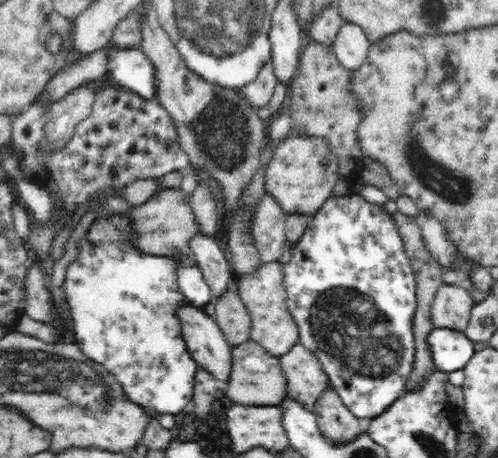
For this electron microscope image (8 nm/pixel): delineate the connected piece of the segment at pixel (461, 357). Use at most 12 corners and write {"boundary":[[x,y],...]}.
{"boundary":[[434,328],[427,344],[436,370],[462,370],[476,352],[464,332]]}

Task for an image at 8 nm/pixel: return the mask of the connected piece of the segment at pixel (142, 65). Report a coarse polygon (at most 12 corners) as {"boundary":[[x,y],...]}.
{"boundary":[[142,50],[110,52],[123,89],[157,98],[154,65]]}

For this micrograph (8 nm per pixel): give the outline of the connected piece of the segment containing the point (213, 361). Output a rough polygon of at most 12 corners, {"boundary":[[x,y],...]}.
{"boundary":[[178,308],[182,337],[197,366],[225,387],[232,345],[210,313]]}

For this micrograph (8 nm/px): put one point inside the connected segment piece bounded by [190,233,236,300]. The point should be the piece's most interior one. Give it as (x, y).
(215, 268)

